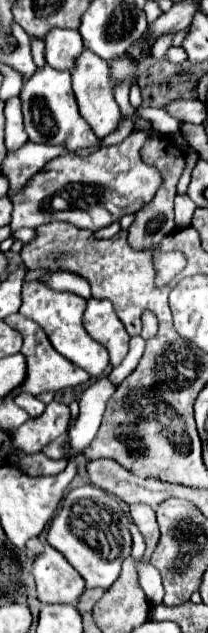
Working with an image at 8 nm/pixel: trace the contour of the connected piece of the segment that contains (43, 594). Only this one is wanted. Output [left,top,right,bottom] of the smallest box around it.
[33,544,85,604]

